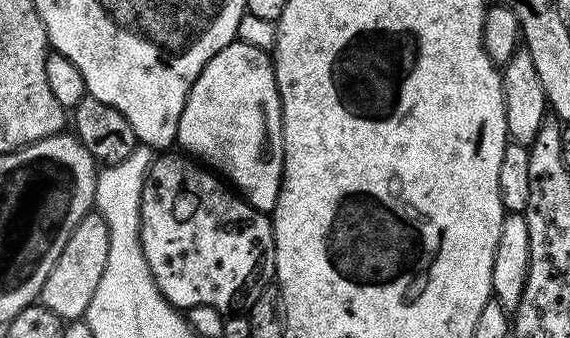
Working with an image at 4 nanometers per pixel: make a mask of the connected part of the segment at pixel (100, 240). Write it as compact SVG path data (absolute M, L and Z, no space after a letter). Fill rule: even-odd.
M91 212L76 224L72 236L68 236L68 244L64 244L64 252L60 252L60 260L56 260L52 272L48 272L40 295L41 305L48 307L57 318L81 319L88 304L92 304L96 288L100 288L104 264L108 264L108 224L97 212Z

